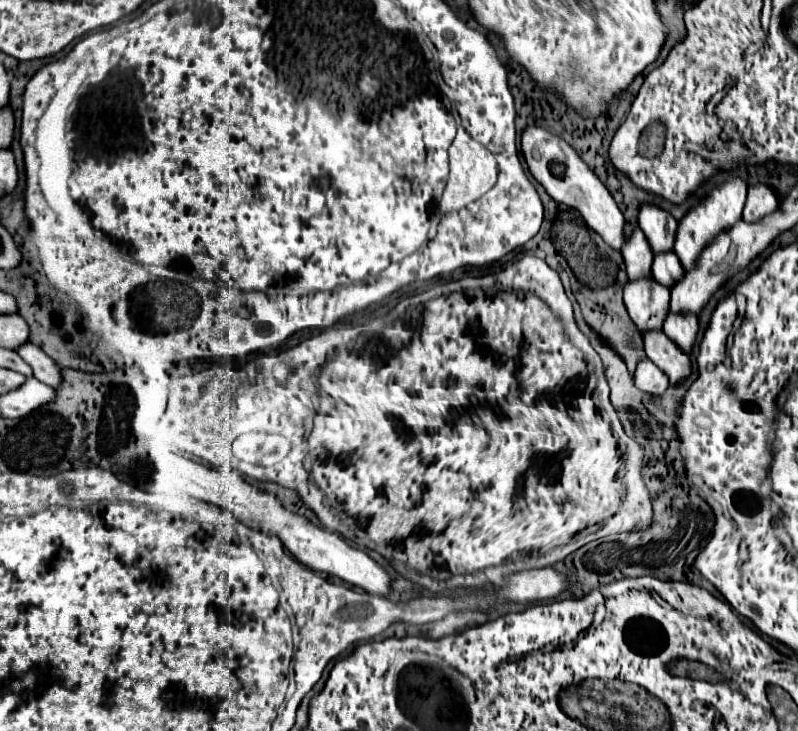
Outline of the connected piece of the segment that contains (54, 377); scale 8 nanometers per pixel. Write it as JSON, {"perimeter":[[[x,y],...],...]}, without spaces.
{"perimeter":[[[23,345],[19,351],[17,351],[33,369],[35,373],[35,379],[39,379],[41,383],[53,387],[53,389],[59,389],[61,383],[63,383],[63,377],[61,377],[61,367],[37,345]]]}

